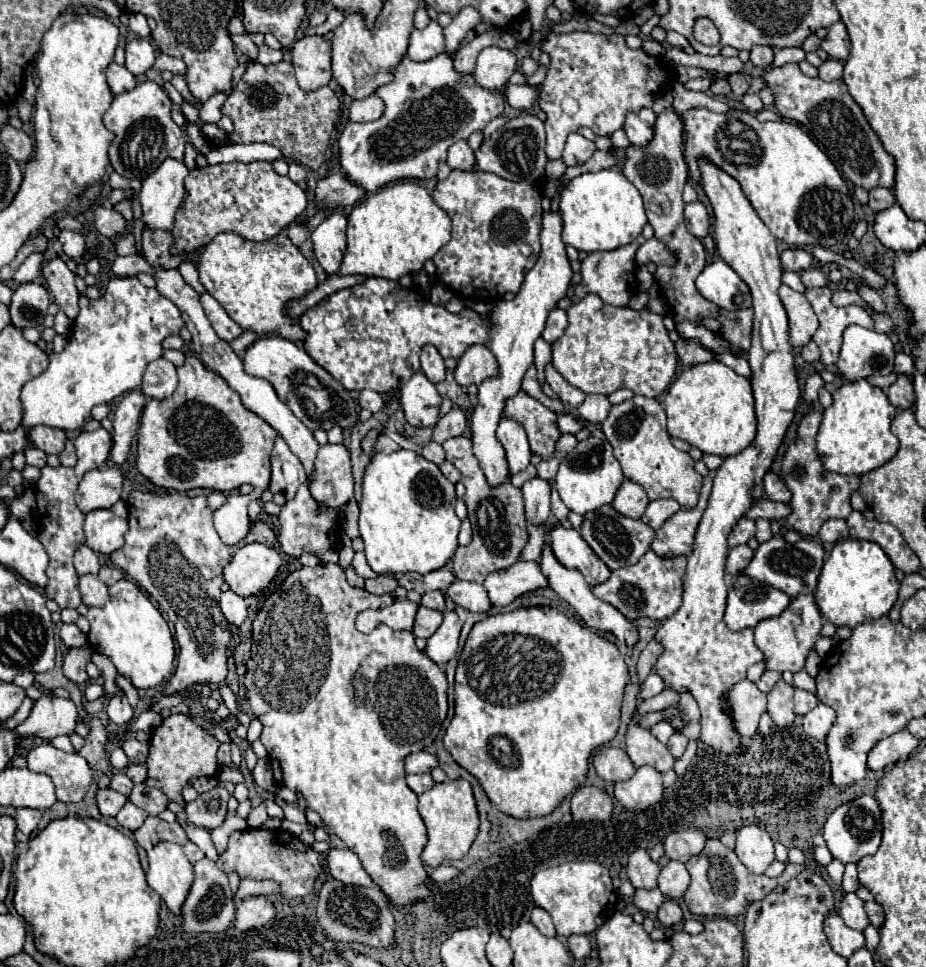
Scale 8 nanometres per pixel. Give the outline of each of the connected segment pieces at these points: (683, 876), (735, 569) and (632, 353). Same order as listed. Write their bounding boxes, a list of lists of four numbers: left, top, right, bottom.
[[658,862,690,900],[726,544,754,576],[552,294,678,398]]

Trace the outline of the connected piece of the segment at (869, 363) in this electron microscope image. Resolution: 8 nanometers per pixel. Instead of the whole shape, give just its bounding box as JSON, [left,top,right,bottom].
[836,326,894,380]

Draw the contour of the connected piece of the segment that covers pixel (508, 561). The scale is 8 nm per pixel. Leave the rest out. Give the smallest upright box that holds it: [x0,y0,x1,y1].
[442,436,528,584]

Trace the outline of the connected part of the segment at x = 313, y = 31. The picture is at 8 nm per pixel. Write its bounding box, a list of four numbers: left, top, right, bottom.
[305,8,344,36]

